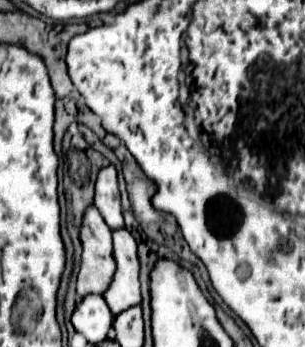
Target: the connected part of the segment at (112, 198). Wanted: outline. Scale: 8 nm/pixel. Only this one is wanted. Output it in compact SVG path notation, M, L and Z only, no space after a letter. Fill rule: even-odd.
M107 165L99 171L95 181L95 197L93 203L97 205L99 213L103 215L105 223L115 229L123 227L121 203L119 203L119 185L117 185L117 169L115 165Z

